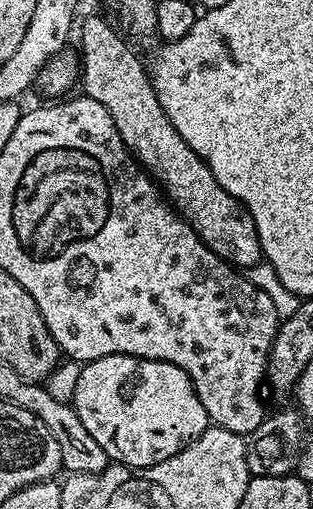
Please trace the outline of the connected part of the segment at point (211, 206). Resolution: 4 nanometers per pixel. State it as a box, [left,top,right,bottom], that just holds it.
[78,16,264,270]

